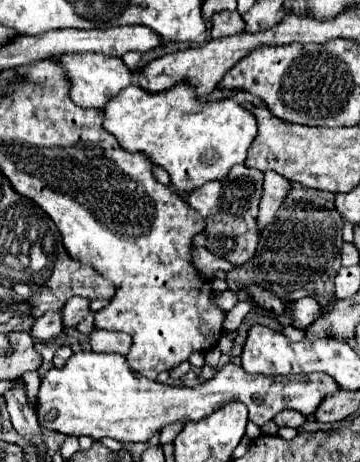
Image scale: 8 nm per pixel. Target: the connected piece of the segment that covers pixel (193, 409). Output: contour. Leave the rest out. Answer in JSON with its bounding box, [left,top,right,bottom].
[37,352,343,444]

